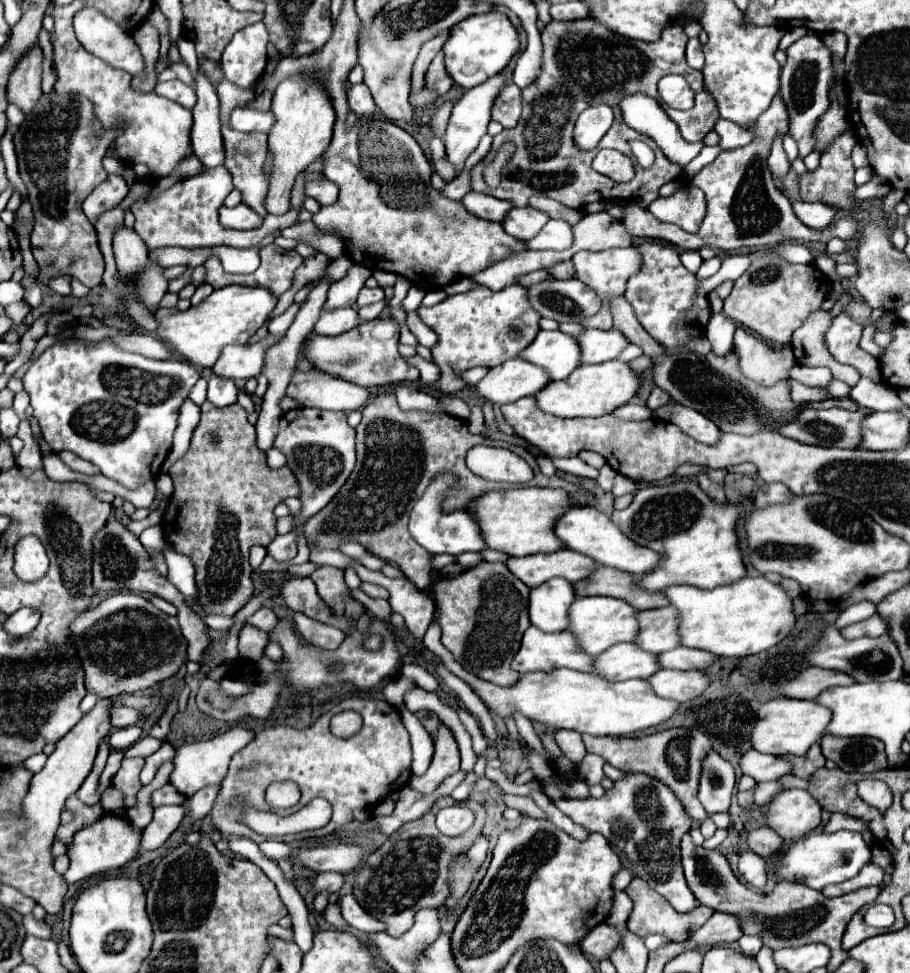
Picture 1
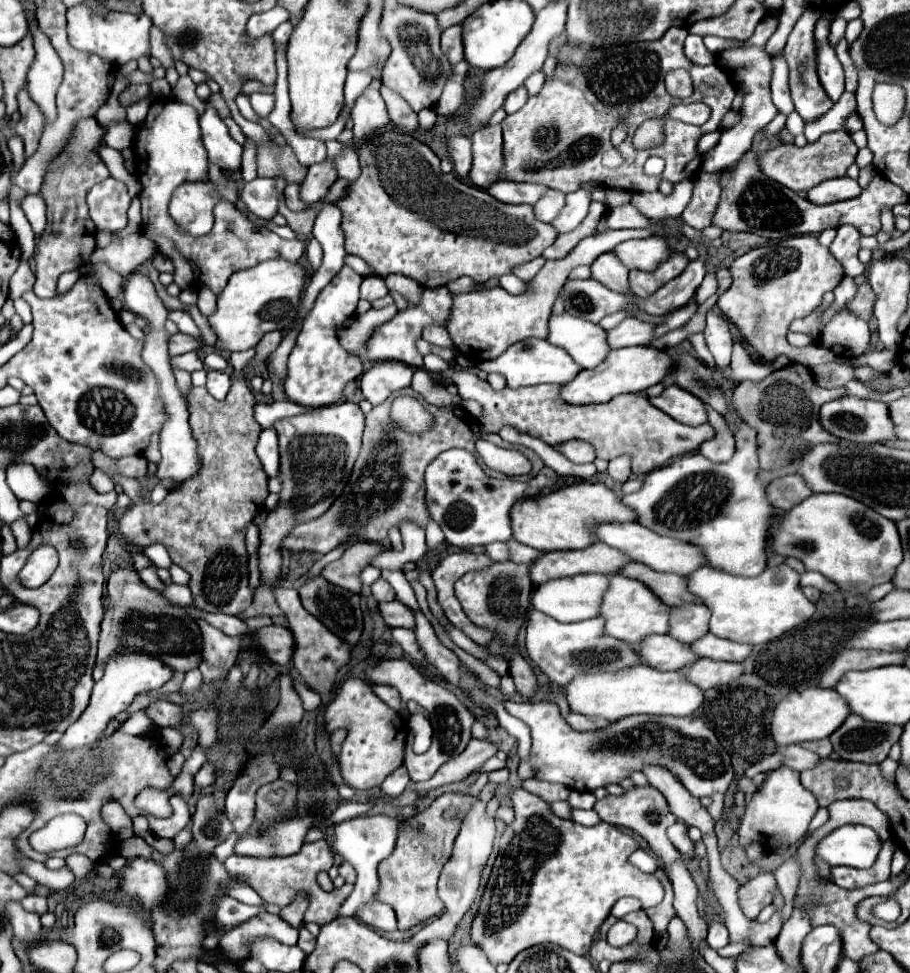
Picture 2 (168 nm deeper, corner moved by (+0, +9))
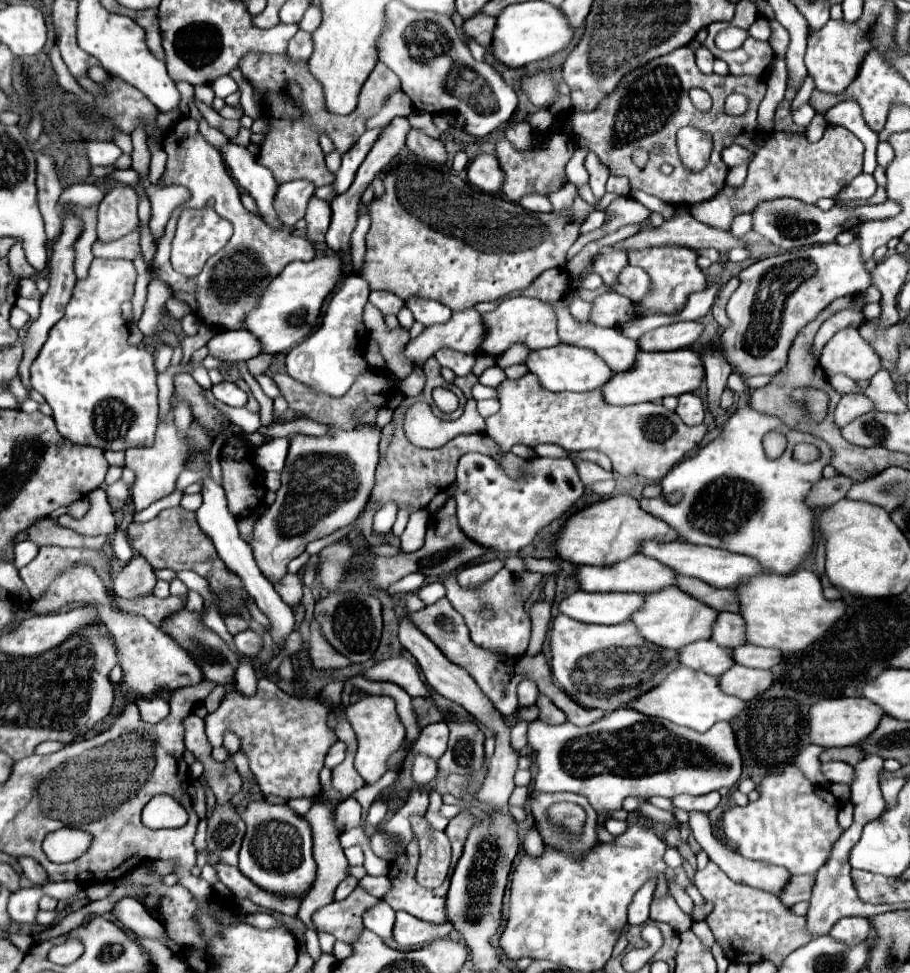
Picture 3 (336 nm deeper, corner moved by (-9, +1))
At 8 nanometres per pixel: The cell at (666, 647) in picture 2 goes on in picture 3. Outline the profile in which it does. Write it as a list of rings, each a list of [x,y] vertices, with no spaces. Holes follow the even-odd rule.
[[[694,641],[678,651],[678,659],[682,659],[680,665],[696,669],[696,671],[706,671],[708,675],[720,677],[724,671],[728,671],[734,661],[730,657],[730,649],[716,645],[714,641]],[[726,655],[728,655],[728,665],[726,665]]]

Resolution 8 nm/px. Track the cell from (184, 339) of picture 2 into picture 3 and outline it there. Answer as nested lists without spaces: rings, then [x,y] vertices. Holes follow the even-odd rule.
[[[218,331],[208,343],[206,349],[212,357],[234,363],[234,361],[248,361],[260,353],[260,343],[248,331]]]

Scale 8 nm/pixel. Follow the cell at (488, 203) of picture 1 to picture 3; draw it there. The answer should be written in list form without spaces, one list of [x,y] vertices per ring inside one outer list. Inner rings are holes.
[[[530,193],[530,195],[524,195],[520,201],[518,201],[522,207],[526,207],[528,211],[552,211],[552,205],[548,201],[546,195],[538,195],[538,193]]]

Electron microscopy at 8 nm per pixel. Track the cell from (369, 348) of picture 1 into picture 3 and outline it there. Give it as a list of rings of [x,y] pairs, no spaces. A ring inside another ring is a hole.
[[[476,309],[454,311],[446,323],[426,327],[416,339],[410,339],[402,353],[412,365],[424,365],[424,361],[442,347],[474,355],[484,337],[482,327],[484,325]]]

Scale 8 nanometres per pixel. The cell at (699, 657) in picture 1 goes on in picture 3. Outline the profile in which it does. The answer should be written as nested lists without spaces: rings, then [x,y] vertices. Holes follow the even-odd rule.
[[[742,645],[732,649],[734,663],[754,667],[754,669],[770,669],[782,659],[782,651],[778,649],[766,649],[766,647],[756,647],[756,645]]]

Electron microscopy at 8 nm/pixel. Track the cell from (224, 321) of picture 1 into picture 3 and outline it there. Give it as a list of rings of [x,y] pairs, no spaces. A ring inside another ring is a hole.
[[[322,255],[312,261],[294,261],[274,277],[260,295],[254,311],[246,315],[246,329],[260,341],[262,353],[282,353],[306,339],[318,323],[318,315],[326,295],[336,287],[342,275],[342,259],[338,255]]]

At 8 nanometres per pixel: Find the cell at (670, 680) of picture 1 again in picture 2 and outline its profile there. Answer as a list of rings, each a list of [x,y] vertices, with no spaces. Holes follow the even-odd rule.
[[[699,659],[693,667],[683,667],[685,675],[693,679],[701,689],[713,689],[721,685],[729,685],[743,675],[743,663],[727,663],[713,659]]]

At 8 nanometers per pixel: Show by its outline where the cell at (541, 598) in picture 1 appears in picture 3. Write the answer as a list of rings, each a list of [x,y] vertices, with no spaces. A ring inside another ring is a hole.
[[[574,591],[560,601],[560,613],[594,625],[618,625],[630,619],[634,611],[642,607],[642,595],[626,593],[586,593]]]

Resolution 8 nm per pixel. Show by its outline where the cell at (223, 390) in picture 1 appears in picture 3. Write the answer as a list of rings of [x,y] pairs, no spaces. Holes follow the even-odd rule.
[[[222,381],[218,385],[212,385],[212,393],[218,401],[230,405],[230,407],[244,407],[246,405],[246,393],[238,389],[232,381]]]

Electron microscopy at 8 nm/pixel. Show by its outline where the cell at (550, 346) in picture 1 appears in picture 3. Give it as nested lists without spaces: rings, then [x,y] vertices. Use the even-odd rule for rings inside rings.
[[[558,301],[550,303],[558,317],[558,335],[562,343],[570,343],[576,347],[590,347],[604,363],[614,371],[626,371],[632,367],[634,357],[638,353],[638,343],[634,339],[624,337],[618,329],[602,329],[594,327],[592,323],[576,321],[568,307]]]

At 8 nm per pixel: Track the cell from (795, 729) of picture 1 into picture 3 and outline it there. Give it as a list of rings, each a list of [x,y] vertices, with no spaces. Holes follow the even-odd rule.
[[[838,697],[820,699],[810,707],[808,715],[808,739],[818,747],[846,747],[862,741],[870,735],[882,717],[882,709],[864,697]]]

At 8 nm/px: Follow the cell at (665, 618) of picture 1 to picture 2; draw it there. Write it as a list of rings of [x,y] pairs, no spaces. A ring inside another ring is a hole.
[[[685,605],[671,609],[671,635],[683,643],[693,643],[709,633],[711,611],[705,605]]]

